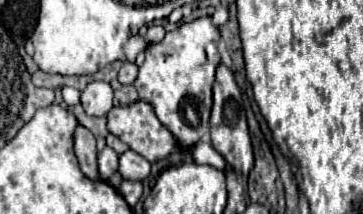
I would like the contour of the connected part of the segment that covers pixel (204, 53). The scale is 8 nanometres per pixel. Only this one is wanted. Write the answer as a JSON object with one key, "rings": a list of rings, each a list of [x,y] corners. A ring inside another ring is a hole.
{"rings":[[[200,17],[178,25],[168,31],[160,43],[152,43],[146,49],[146,61],[140,67],[134,87],[140,99],[154,107],[156,117],[174,135],[180,147],[192,147],[208,133],[214,73],[220,65],[218,43],[218,27],[210,17]]]}

